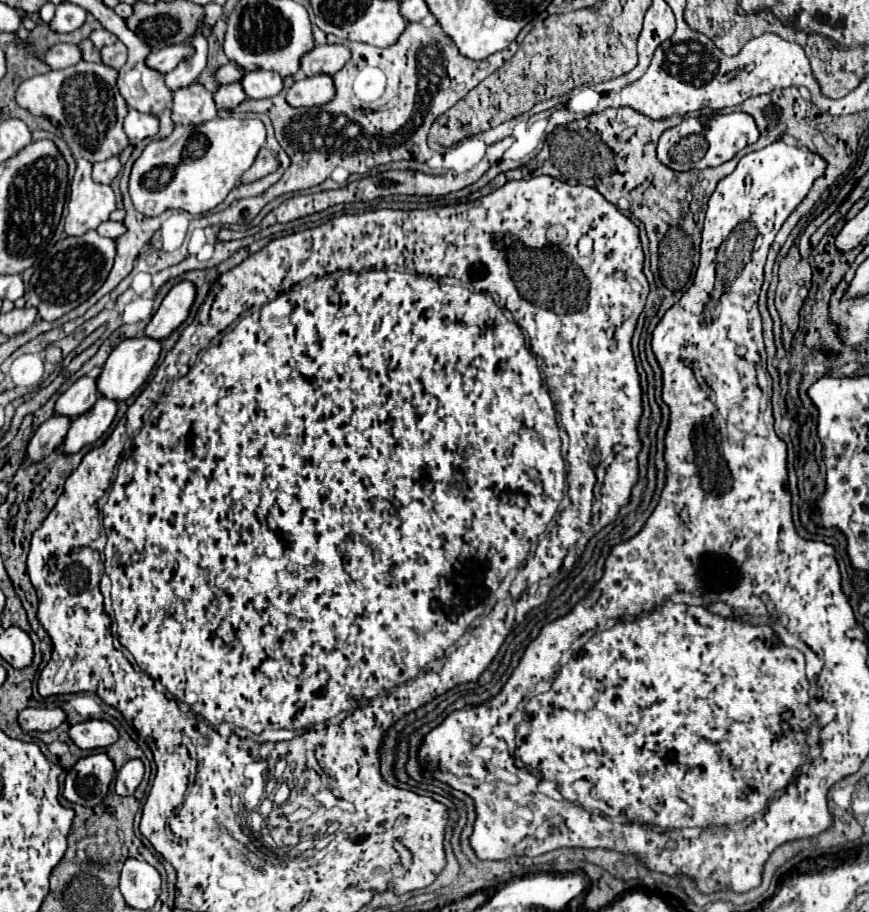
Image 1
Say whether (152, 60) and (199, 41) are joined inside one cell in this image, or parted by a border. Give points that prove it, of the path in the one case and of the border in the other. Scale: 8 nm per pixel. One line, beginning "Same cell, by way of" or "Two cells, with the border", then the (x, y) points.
Two cells, with the border (165, 74), (173, 71), (179, 63), (188, 61), (193, 57), (194, 47), (188, 43)

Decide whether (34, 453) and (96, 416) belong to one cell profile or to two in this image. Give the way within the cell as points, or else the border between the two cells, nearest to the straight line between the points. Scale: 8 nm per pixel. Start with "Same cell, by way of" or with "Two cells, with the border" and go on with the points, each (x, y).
Two cells, with the border (60, 448), (60, 446), (63, 444), (63, 441), (65, 440), (65, 435), (67, 435), (67, 431), (69, 431), (69, 427), (71, 426), (72, 420)

